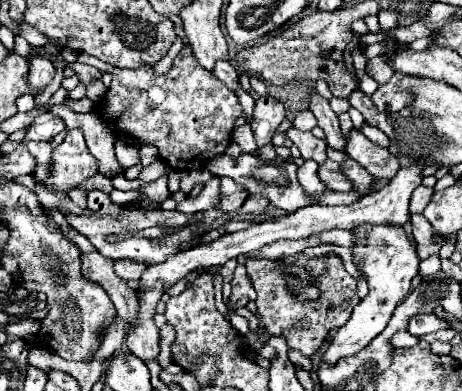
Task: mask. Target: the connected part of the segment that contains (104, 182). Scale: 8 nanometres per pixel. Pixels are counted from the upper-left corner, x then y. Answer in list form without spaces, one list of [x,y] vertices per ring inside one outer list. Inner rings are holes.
[[[96,174],[96,176],[88,178],[88,180],[84,180],[84,184],[82,184],[80,188],[86,190],[86,192],[90,192],[90,190],[94,188],[94,190],[102,190],[102,192],[110,194],[110,192],[112,192],[112,180],[108,180],[108,178],[102,176],[102,174]]]

